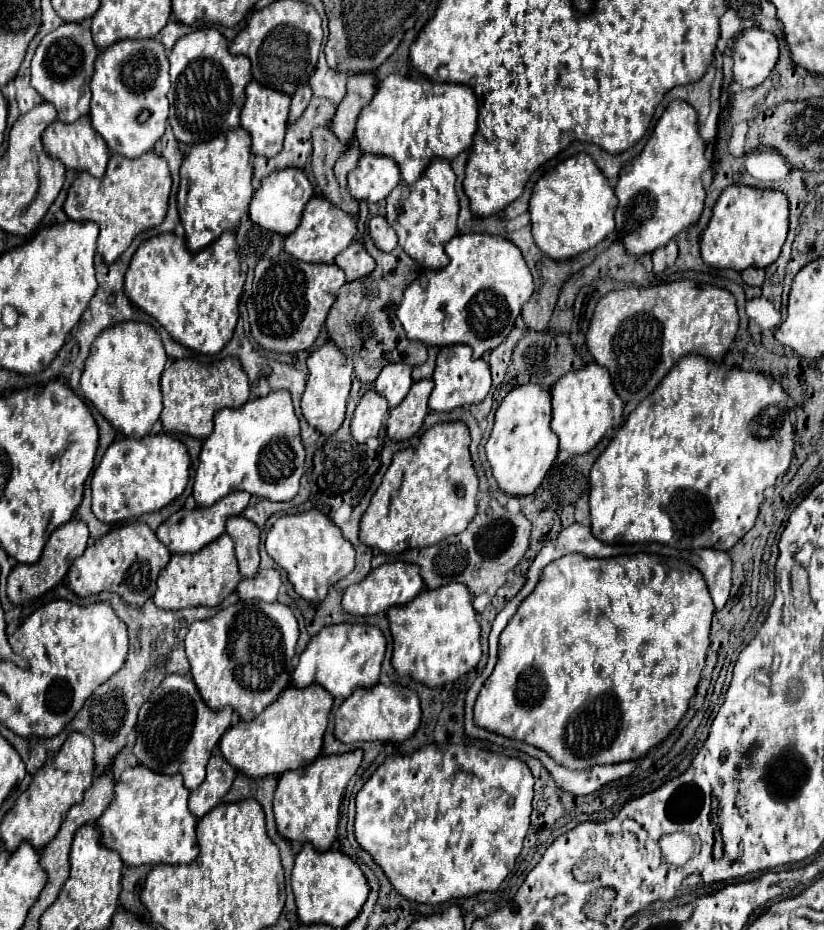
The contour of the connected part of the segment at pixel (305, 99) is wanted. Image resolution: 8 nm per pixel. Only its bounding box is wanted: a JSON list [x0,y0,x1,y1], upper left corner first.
[289,84,313,124]

